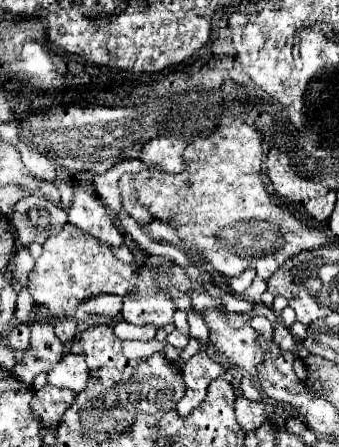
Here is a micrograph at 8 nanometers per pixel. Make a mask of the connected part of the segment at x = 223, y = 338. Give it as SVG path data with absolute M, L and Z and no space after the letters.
M207 309L203 319L211 331L211 343L215 349L223 353L235 367L243 369L251 379L257 379L257 367L265 361L263 347L257 341L259 333L249 325L243 329L233 329L215 309Z

